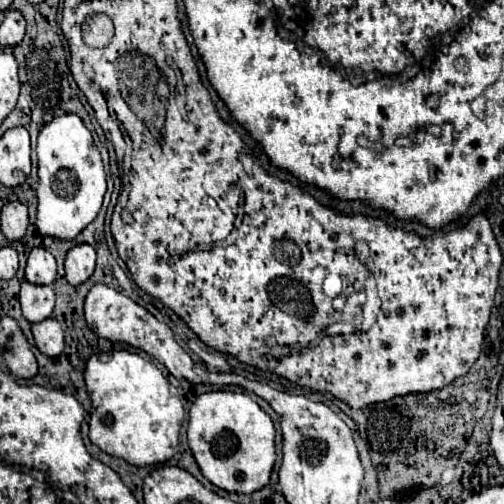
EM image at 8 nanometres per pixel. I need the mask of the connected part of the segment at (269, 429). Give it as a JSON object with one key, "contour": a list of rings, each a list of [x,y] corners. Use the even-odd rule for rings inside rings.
{"contour":[[[210,391],[196,397],[190,407],[188,445],[202,475],[230,493],[260,491],[268,483],[276,461],[272,419],[240,391]]]}

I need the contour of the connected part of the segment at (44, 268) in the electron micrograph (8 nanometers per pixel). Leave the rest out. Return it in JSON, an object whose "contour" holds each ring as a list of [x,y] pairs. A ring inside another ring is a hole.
{"contour":[[[34,247],[28,255],[28,265],[26,265],[28,283],[52,285],[56,281],[56,277],[58,277],[58,273],[56,273],[54,257],[46,249]]]}

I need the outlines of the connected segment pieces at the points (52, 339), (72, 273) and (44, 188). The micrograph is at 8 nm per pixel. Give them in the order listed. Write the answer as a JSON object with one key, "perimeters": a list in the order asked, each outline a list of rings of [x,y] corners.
{"perimeters":[[[[46,319],[32,325],[34,343],[46,357],[58,357],[64,351],[64,331],[56,319]]],[[[82,243],[76,245],[74,249],[70,249],[70,253],[66,255],[66,279],[70,285],[80,285],[84,283],[92,273],[94,273],[94,265],[96,265],[96,251]]],[[[66,113],[54,117],[52,123],[44,125],[38,135],[38,217],[36,227],[44,237],[56,237],[72,241],[86,225],[90,225],[106,193],[106,171],[102,165],[100,151],[94,145],[90,131],[84,127],[78,115]]]]}

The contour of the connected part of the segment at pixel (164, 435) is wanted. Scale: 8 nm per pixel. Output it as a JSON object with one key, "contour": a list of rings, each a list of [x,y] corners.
{"contour":[[[110,351],[102,355],[92,355],[88,359],[86,371],[86,389],[92,399],[92,413],[90,413],[90,441],[98,445],[112,457],[120,457],[130,465],[154,465],[168,461],[178,447],[178,433],[184,419],[182,401],[170,393],[170,383],[162,375],[162,371],[148,359],[130,353],[130,351]]]}

